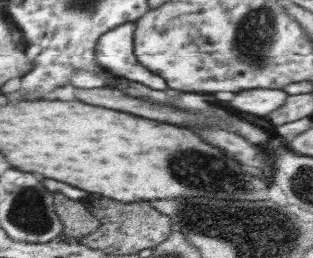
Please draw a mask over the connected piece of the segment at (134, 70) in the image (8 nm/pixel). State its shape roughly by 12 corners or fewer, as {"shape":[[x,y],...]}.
{"shape":[[134,22],[96,42],[96,62],[114,75],[163,91],[165,81],[135,59]]}

